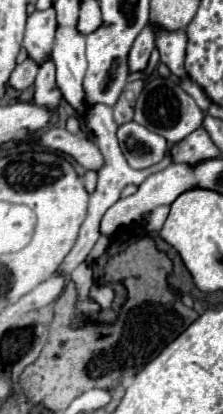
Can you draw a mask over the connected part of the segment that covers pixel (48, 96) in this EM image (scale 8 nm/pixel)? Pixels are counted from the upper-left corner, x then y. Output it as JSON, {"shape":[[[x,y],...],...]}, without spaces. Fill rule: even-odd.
{"shape":[[[52,56],[44,60],[38,68],[38,76],[34,80],[34,104],[48,106],[52,110],[58,108],[60,102],[60,90],[54,80],[54,62]]]}

